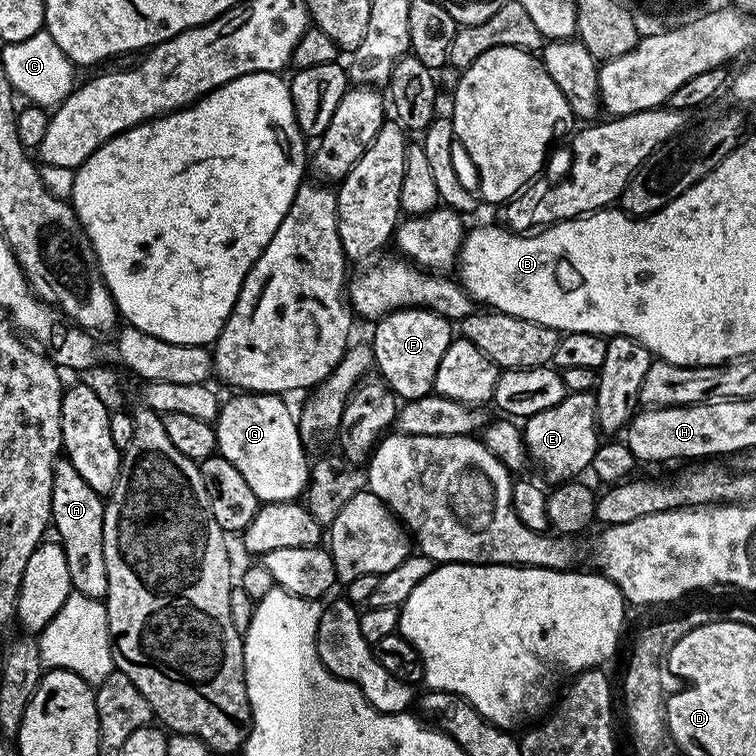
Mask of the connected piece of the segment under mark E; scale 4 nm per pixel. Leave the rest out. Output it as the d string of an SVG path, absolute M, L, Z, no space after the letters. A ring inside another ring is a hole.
M595 391L568 392L558 406L550 406L550 410L542 410L523 421L522 435L527 459L531 463L533 460L544 471L549 485L575 480L584 474L580 472L587 473L591 469L598 443L595 404Z

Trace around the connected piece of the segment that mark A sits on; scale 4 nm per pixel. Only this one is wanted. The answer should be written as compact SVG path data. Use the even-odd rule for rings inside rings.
M66 458L57 459L52 471L50 506L52 507L51 527L56 528L58 543L66 554L66 567L70 569L73 589L84 596L103 601L108 595L106 582L106 550L102 542L104 529L104 506L106 500L101 493L90 487L82 474Z

